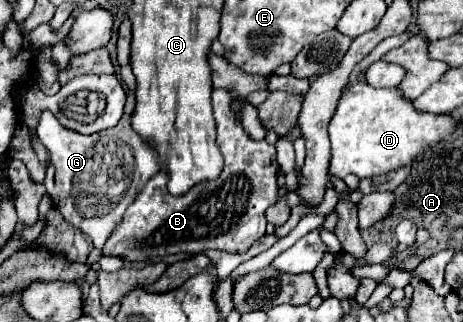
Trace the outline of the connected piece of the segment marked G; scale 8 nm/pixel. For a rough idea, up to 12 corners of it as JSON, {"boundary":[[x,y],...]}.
{"boundary":[[43,110],[45,188],[101,248],[157,174],[123,116],[83,136]]}

